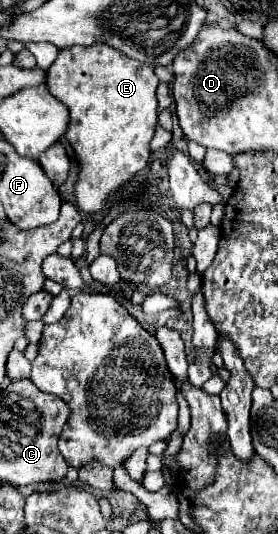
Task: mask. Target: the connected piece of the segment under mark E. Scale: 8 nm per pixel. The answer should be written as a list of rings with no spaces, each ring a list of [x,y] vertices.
[[[93,43],[87,47],[77,45],[65,51],[59,51],[59,57],[49,67],[47,87],[55,99],[67,105],[71,113],[71,121],[69,121],[65,137],[71,141],[75,155],[81,163],[79,181],[75,185],[75,197],[77,197],[77,205],[83,211],[89,211],[89,213],[101,211],[105,205],[105,199],[149,163],[149,157],[151,157],[149,145],[157,129],[157,113],[159,113],[159,103],[155,97],[157,83],[159,79],[153,73],[153,67],[145,63],[137,63],[135,59],[121,55],[121,51],[109,47],[107,43]]]

